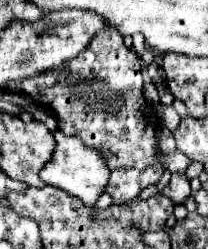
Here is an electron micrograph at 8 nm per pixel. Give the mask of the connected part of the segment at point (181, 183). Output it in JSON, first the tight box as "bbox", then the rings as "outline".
{"bbox":[162,174,192,204],"outline":[[[172,174],[168,186],[162,190],[162,194],[168,196],[172,202],[182,204],[182,202],[192,194],[192,190],[190,190],[190,180],[186,178],[186,174]]]}

